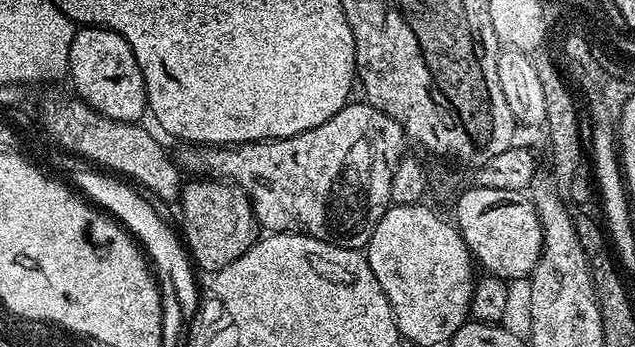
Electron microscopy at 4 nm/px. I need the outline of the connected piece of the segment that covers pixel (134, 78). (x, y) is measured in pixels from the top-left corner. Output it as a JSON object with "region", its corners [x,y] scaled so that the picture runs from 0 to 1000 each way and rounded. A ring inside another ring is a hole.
{"region":[[[131,78],[120,92],[115,112],[115,135],[109,135],[109,193],[106,196],[109,233],[118,242],[123,288],[143,314],[151,314],[159,331],[165,331],[180,349],[220,346],[219,334],[231,314],[231,265],[228,262],[228,228],[222,216],[222,193],[203,135],[203,124],[191,101],[184,101],[167,78]]]}

